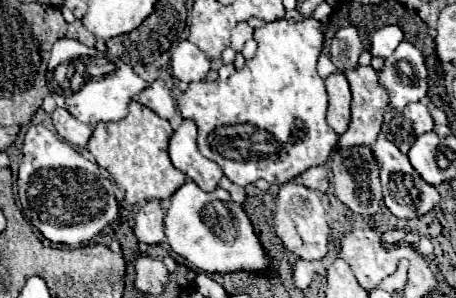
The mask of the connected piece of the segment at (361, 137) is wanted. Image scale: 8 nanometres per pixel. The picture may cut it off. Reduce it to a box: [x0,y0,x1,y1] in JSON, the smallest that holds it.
[338,66,390,146]

